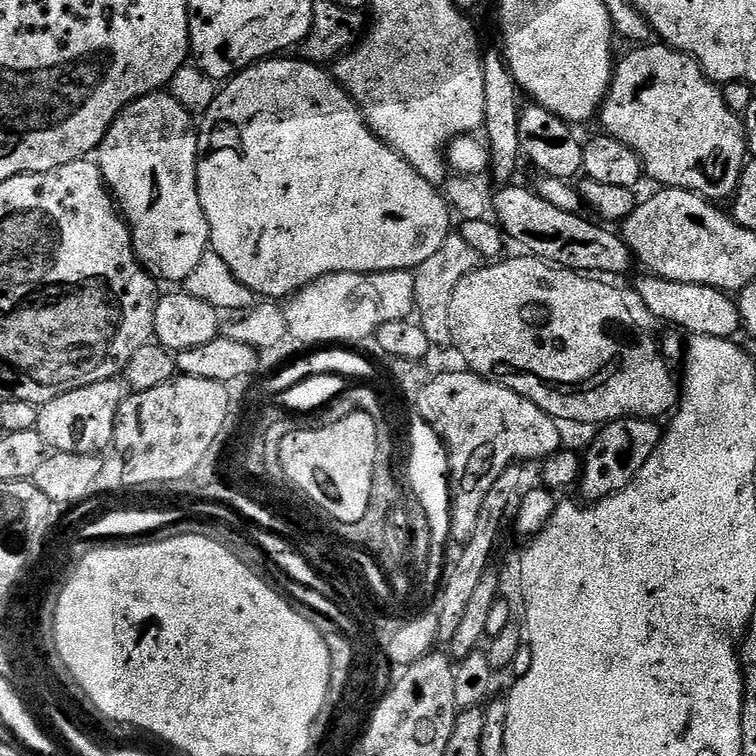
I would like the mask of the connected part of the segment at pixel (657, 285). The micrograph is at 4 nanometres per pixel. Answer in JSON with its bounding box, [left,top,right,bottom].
[636,274,741,340]

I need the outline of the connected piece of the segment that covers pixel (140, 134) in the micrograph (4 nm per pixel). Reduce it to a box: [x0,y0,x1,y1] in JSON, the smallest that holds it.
[94,91,209,286]

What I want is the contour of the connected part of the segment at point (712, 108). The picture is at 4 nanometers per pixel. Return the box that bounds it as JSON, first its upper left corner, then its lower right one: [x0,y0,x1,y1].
[598,42,750,202]

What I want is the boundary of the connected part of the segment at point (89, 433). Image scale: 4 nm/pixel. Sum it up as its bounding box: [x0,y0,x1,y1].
[34,378,125,456]

